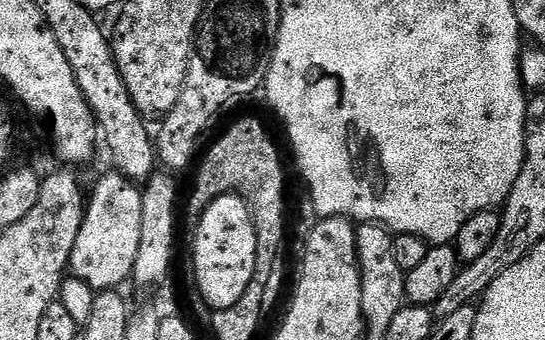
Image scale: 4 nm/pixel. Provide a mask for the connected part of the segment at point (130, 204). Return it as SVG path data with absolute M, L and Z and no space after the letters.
M111 169L95 183L85 203L83 224L71 250L69 271L92 291L110 291L132 278L137 249L140 248L142 195L138 186L119 171Z

